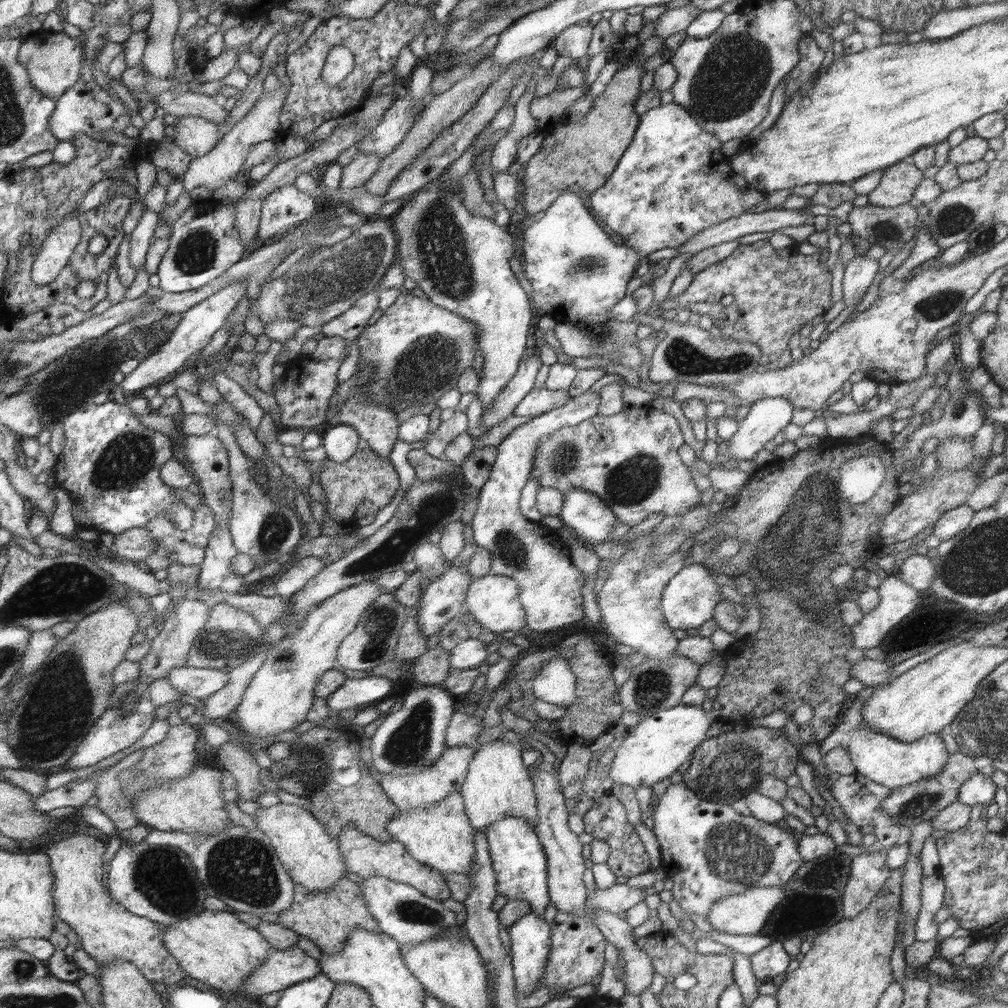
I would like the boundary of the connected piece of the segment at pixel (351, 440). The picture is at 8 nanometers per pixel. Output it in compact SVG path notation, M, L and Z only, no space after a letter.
M334 425L329 430L321 430L321 433L326 456L334 462L345 462L358 451L358 443L361 439L352 426Z

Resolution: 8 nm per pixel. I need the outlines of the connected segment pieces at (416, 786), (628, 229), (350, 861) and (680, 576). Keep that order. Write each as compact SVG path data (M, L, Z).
M447 746L440 760L427 766L421 772L411 772L411 774L405 774L404 776L396 776L390 773L382 774L382 786L400 811L436 804L452 792L459 791L462 783L466 780L470 761L475 751L476 748Z
M674 102L661 104L656 108L647 110L644 114L639 115L639 117L640 122L636 127L632 142L628 145L626 152L618 161L614 173L608 178L606 185L596 189L590 198L590 206L592 206L592 210L594 210L593 212L596 214L596 218L600 222L605 223L606 226L609 226L610 230L614 230L614 232L620 234L623 244L638 251L639 261L634 274L636 277L648 273L648 267L650 265L648 254L650 254L650 252L662 250L662 248L679 247L695 234L701 233L703 230L709 229L711 226L714 226L719 222L728 220L729 218L736 218L737 216L744 214L746 212L744 210L748 208L750 209L752 206L758 204L758 202L762 202L766 197L766 193L762 193L752 187L747 188L747 190L741 190L741 188L734 185L732 178L738 175L734 173L733 167L730 166L730 157L722 153L722 142L720 142L713 134L706 132L683 106Z
M347 826L343 830L341 836L338 836L338 840L345 858L346 868L350 873L356 873L364 879L380 876L386 877L390 881L410 885L422 892L426 897L436 901L443 902L452 897L444 875L425 866L424 863L418 862L418 859L414 859L409 854L409 851L406 850L403 842L394 840L378 842L377 839L360 832L357 828L351 828L351 826Z
M692 564L682 568L673 579L670 579L661 596L661 609L666 622L673 629L680 628L691 633L713 618L718 600L724 598L720 592L720 585L715 581L716 577L714 571L704 565Z

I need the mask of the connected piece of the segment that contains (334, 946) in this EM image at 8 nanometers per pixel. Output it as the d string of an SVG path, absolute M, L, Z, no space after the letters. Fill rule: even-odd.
M342 877L334 887L330 887L328 891L318 891L318 893L295 885L294 903L290 905L290 908L279 912L278 924L294 930L299 937L314 942L321 952L338 954L345 948L350 931L354 929L364 929L370 933L380 934L380 927L373 915L369 906L366 906L361 886Z

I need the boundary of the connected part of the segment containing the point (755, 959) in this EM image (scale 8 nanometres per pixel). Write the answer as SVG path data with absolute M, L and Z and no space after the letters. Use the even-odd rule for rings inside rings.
M775 941L770 947L749 956L753 973L761 982L772 981L778 974L788 972L792 957L782 947L782 941Z

